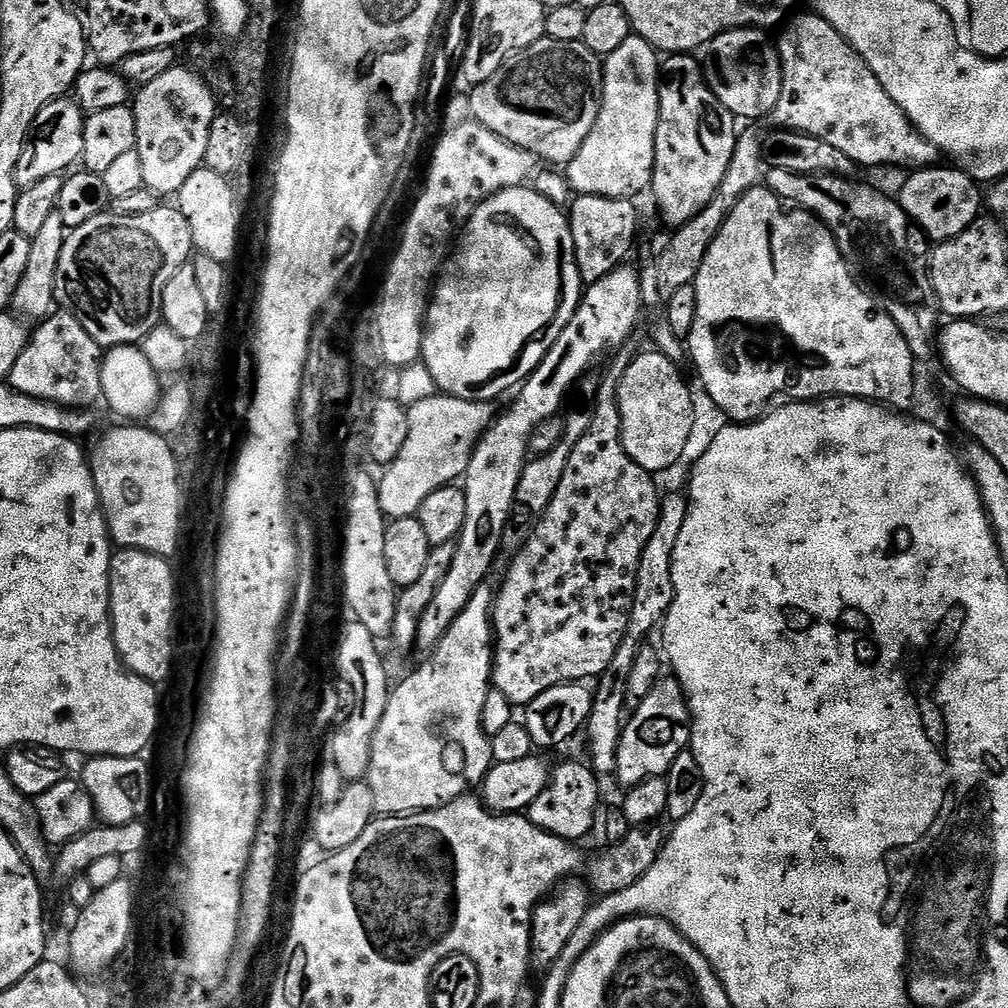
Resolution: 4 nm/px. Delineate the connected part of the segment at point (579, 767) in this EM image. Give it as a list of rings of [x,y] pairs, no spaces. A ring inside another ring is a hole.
[[[587,763],[584,764],[560,764],[551,769],[548,784],[538,798],[527,808],[528,819],[534,822],[542,830],[550,834],[560,836],[563,840],[580,842],[583,836],[591,833],[596,813],[600,805],[600,790],[598,777]]]

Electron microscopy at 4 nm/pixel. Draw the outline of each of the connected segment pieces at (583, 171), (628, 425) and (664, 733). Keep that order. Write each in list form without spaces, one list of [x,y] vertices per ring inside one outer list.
[[[628,36],[602,64],[604,87],[600,113],[586,140],[566,165],[568,185],[576,196],[636,198],[652,182],[656,127],[660,117],[661,57],[640,36]]]
[[[655,350],[633,355],[616,391],[622,446],[634,463],[653,474],[674,467],[692,436],[692,392],[676,368],[675,361]]]
[[[661,678],[656,681],[655,686],[650,690],[650,694],[646,694],[646,698],[642,698],[631,709],[630,715],[625,719],[620,729],[614,780],[621,784],[621,789],[627,790],[633,788],[635,784],[641,784],[643,780],[663,778],[667,776],[670,770],[670,762],[674,762],[674,758],[678,758],[678,754],[685,751],[689,744],[690,717],[684,691],[680,689],[680,683],[675,678]]]

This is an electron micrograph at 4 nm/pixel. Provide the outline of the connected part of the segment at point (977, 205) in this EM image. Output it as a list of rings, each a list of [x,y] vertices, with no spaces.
[[[955,166],[922,168],[911,173],[912,176],[900,188],[898,203],[901,210],[920,227],[929,241],[949,240],[965,232],[982,215],[982,188],[971,180],[962,169]]]

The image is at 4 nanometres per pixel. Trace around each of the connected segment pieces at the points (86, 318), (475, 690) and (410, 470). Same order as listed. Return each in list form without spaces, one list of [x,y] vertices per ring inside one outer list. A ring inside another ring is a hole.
[[[161,206],[150,210],[150,214],[133,216],[105,214],[82,222],[82,226],[65,235],[62,258],[58,258],[56,304],[86,326],[86,334],[90,334],[101,349],[119,348],[122,344],[139,345],[162,323],[162,290],[166,290],[166,282],[174,278],[175,272],[189,263],[194,252],[186,218],[182,218],[179,207],[171,207]]]
[[[488,586],[476,588],[470,598],[470,602],[466,602],[462,614],[458,614],[458,618],[454,618],[454,622],[450,622],[450,628],[442,634],[440,641],[427,653],[428,660],[422,661],[420,669],[417,672],[410,673],[397,688],[395,685],[389,691],[386,710],[382,714],[382,718],[372,735],[368,774],[366,777],[366,783],[370,786],[370,794],[374,794],[374,806],[380,816],[402,816],[409,812],[425,812],[431,808],[440,808],[442,805],[449,804],[450,801],[465,795],[471,789],[468,788],[471,784],[479,785],[483,781],[488,769],[492,767],[494,763],[492,746],[489,737],[485,736],[482,730],[482,702],[486,700],[486,694],[490,691],[492,665],[494,663],[494,633],[492,631],[493,599],[494,592],[491,587],[489,589]]]
[[[435,394],[407,409],[406,440],[391,464],[383,469],[384,477],[379,477],[376,489],[385,517],[397,520],[416,516],[420,503],[434,490],[449,487],[463,477],[472,449],[494,419],[492,407],[488,402]]]

